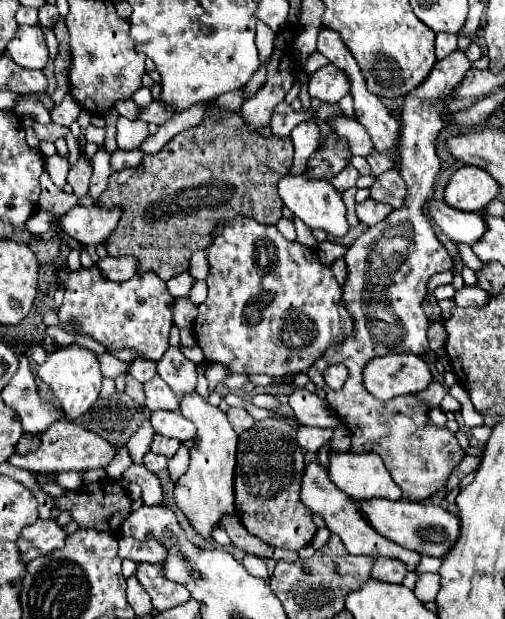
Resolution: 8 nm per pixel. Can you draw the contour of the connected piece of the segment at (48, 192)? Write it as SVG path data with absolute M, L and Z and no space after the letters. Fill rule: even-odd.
M43 172L40 177L41 195L38 201L38 209L51 212L57 217L64 215L71 207L85 205L89 207L93 201L89 195L83 199L77 199L73 194L67 194L58 188L50 178L47 172Z

